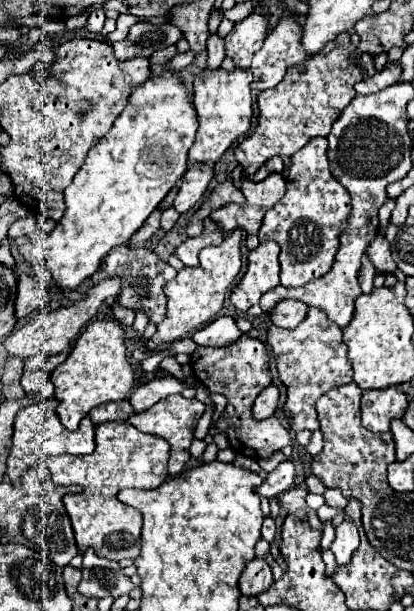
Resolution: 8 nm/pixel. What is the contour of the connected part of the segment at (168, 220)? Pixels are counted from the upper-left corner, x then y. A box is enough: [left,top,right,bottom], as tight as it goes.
[161,207,179,231]

